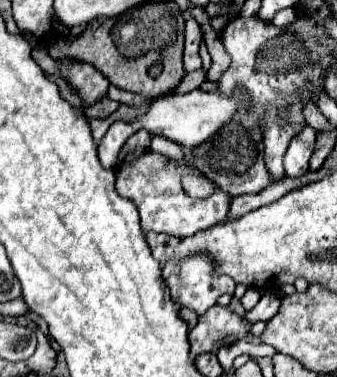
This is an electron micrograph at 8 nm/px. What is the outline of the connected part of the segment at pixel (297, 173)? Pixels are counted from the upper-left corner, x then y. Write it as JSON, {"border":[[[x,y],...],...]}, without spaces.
{"border":[[[305,126],[297,138],[291,140],[285,153],[285,174],[289,178],[301,178],[309,168],[309,158],[315,152],[317,132],[311,126]]]}

